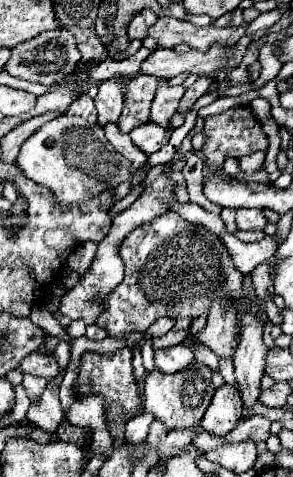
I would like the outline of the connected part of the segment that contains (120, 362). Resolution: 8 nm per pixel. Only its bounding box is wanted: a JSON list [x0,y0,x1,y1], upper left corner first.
[76,349,140,419]

